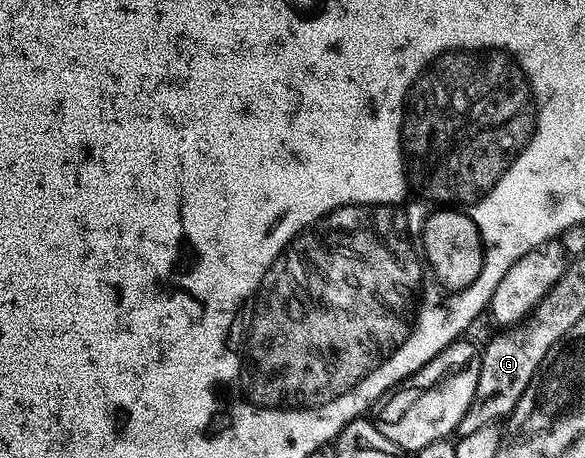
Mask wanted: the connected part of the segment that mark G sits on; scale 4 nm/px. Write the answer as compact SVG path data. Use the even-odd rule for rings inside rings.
M555 308L551 315L543 315L543 319L527 317L518 325L508 326L500 330L503 331L500 335L495 335L488 341L487 348L484 346L479 356L477 389L473 393L469 409L465 409L465 417L461 417L459 422L459 435L473 433L476 429L481 429L481 425L498 424L518 408L523 394L536 382L543 359L549 354L551 347L559 342L562 327L562 312Z

